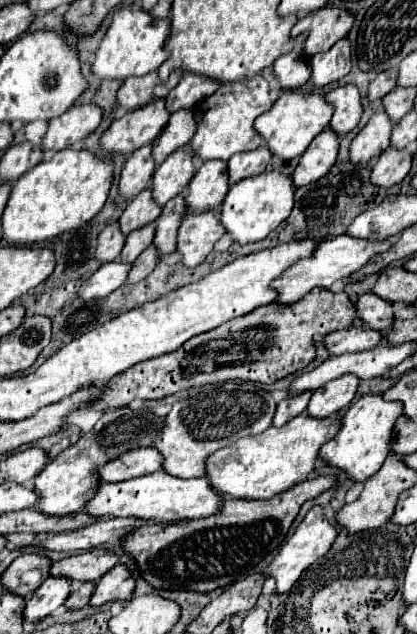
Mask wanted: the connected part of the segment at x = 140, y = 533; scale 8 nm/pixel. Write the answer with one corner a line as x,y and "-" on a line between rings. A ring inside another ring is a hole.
318,476
270,500
226,498
220,510
206,518
182,520
178,524
142,524
122,538
122,548
136,560
142,578
156,590
192,590
206,594
232,584
232,578
246,576
248,568
278,550
300,506
332,488
334,482
332,476

